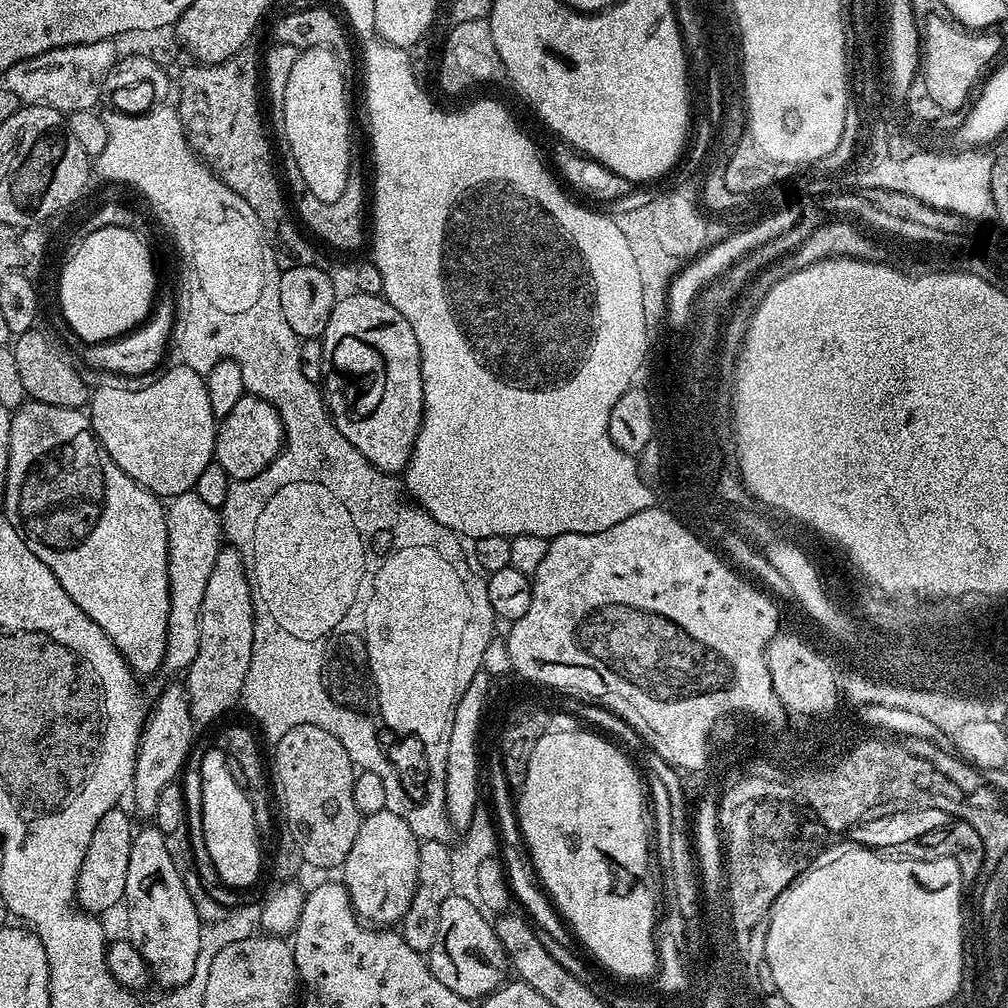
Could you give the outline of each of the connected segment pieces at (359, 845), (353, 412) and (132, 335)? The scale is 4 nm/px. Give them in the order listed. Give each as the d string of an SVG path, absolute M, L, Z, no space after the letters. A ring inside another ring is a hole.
M387 810L378 814L370 814L360 821L358 838L354 838L354 846L350 846L350 854L346 854L342 865L342 883L348 892L348 901L361 921L372 926L396 926L406 914L410 902L414 898L414 890L418 882L418 850L420 840L410 830L410 826L398 814Z
M354 294L350 298L342 298L336 301L334 310L330 314L330 322L326 322L326 330L322 339L324 342L322 395L324 404L328 408L328 413L332 415L334 426L338 426L342 438L346 438L346 442L350 442L354 446L354 450L358 450L358 454L362 454L362 458L366 458L379 472L387 472L389 474L403 473L408 467L408 460L412 456L412 451L416 445L416 439L420 433L420 425L424 423L422 362L420 361L420 351L418 350L418 338L414 338L414 330L410 326L410 322L406 322L406 318L402 318L402 314L398 314L398 310L394 310L394 306L390 306L390 302L385 300L383 295Z
M164 286L162 296L158 296L158 306L146 310L145 316L136 322L127 334L112 338L106 346L88 346L82 353L82 346L70 346L71 351L83 363L92 368L101 368L104 372L121 372L124 376L144 376L155 373L161 367L160 359L164 356L164 347L169 347L170 337L174 332L174 317L178 312L178 304L173 300L174 286ZM156 368L156 369L155 369ZM153 371L153 372L152 372ZM147 372L152 372L148 373Z

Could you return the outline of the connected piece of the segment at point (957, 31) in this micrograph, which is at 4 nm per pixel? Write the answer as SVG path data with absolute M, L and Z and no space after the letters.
M944 14L926 17L922 21L922 73L929 99L938 102L943 113L948 108L956 108L959 101L967 103L965 91L977 74L986 71L983 60L989 61L1001 52L1001 40L995 31L969 30Z

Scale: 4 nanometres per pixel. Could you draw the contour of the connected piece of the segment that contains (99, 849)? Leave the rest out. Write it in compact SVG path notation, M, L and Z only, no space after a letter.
M123 807L106 808L102 822L94 830L88 843L86 858L76 879L75 903L89 914L108 912L124 899L126 890L126 869L130 867L130 846L134 835L132 820L123 812Z

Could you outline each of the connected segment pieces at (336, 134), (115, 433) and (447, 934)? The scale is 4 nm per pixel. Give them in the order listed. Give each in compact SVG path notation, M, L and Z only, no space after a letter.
M306 48L301 51L298 62L294 62L294 67L290 69L290 79L286 81L286 94L284 95L284 140L288 143L288 152L292 155L292 160L296 163L296 172L300 175L300 180L307 192L314 194L320 200L337 200L340 197L340 189L348 180L348 172L354 167L352 160L352 116L348 113L348 88L344 85L346 69L340 65L340 59L328 48Z
M182 362L177 363L177 368L163 372L152 378L157 380L149 379L145 388L100 388L97 392L95 389L86 405L86 415L92 422L96 441L122 471L130 474L134 482L138 482L155 496L171 498L193 491L198 482L198 474L202 474L202 470L213 463L218 417L210 410L210 394L201 373L188 368Z
M454 895L442 902L438 938L434 938L434 946L426 953L426 959L434 978L438 978L446 990L454 990L454 994L473 1002L483 1001L510 976L508 955L504 953L502 942L498 942L493 921L465 898Z

